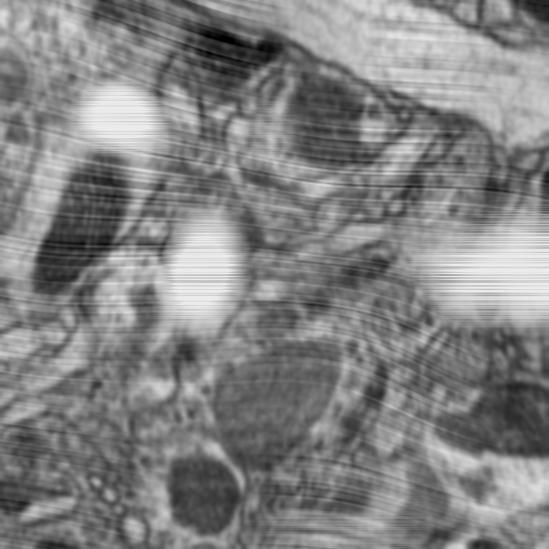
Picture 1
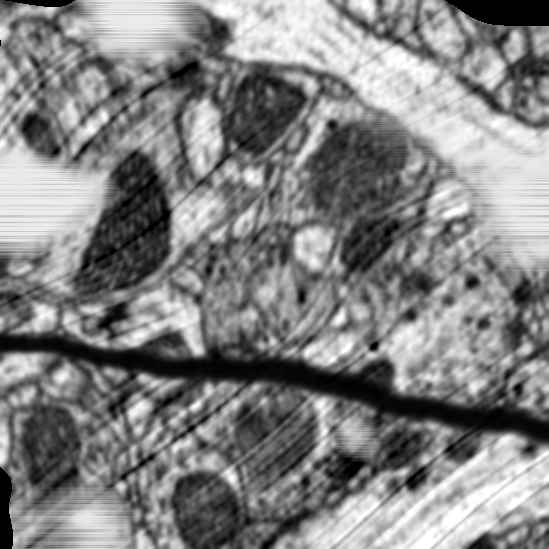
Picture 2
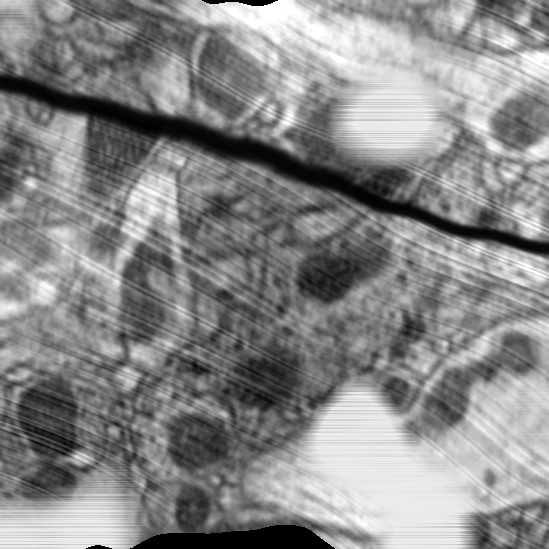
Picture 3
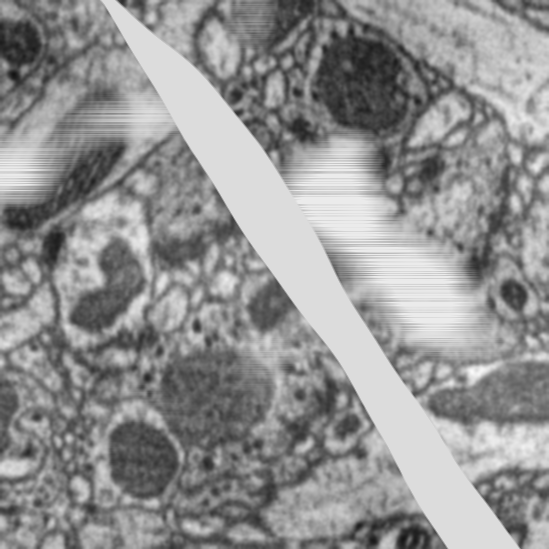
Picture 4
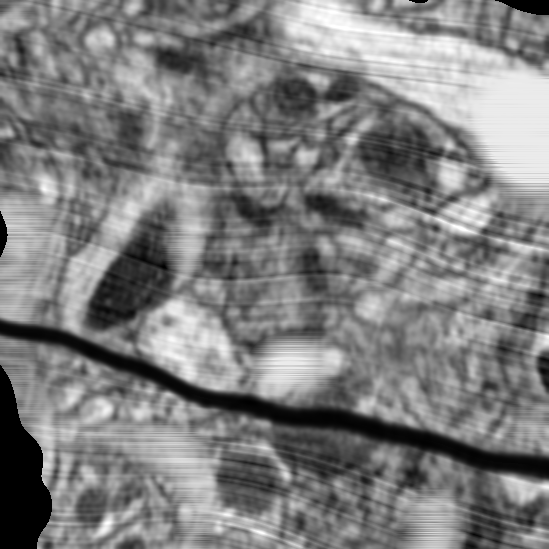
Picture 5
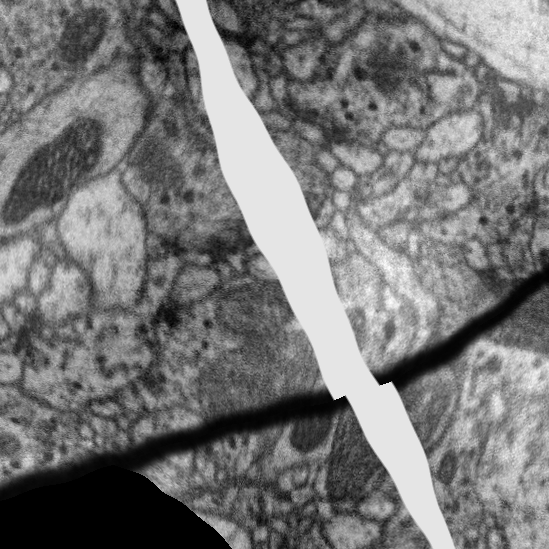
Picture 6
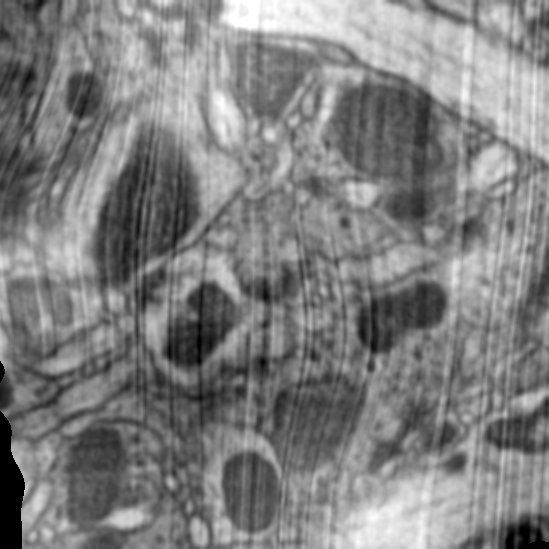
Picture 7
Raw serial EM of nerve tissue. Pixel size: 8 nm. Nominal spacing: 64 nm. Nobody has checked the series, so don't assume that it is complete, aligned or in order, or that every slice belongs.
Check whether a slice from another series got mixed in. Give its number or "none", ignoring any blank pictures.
none

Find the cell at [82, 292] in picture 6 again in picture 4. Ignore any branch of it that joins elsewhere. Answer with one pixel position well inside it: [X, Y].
[0, 335]

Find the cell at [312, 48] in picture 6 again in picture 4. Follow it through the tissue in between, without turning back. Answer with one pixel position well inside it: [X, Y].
[274, 94]

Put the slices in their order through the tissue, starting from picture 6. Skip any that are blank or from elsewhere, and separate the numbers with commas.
6, 5, 1, 4, 7, 2, 3

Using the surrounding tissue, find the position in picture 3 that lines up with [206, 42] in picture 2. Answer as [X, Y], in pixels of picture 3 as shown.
[166, 7]

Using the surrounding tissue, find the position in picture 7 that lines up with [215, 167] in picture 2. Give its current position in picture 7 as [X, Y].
[238, 130]

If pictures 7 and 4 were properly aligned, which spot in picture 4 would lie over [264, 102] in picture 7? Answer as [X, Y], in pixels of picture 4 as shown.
[261, 37]

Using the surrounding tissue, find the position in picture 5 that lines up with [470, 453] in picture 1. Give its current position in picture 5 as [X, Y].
[531, 483]

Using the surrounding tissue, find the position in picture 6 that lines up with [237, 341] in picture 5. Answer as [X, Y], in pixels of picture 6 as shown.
[153, 234]

